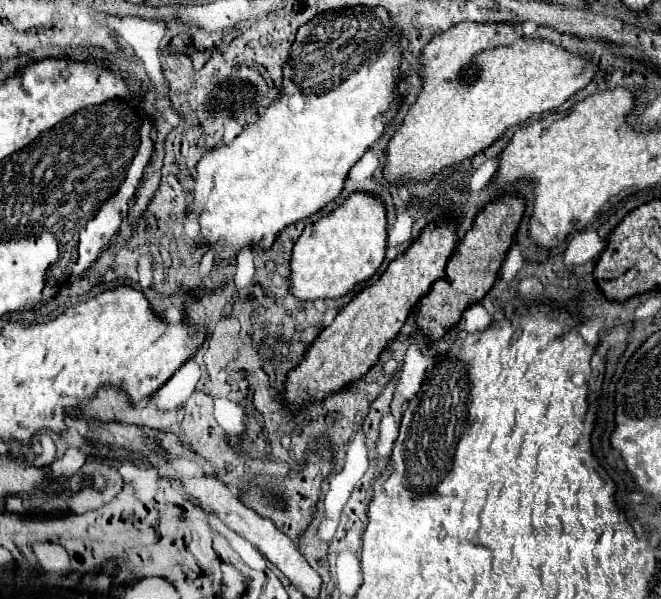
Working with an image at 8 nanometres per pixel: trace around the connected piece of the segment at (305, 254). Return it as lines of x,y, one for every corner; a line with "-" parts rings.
351,194
337,210
309,224
291,252
289,292
301,302
337,300
349,294
357,282
367,282
385,256
385,208
369,194

